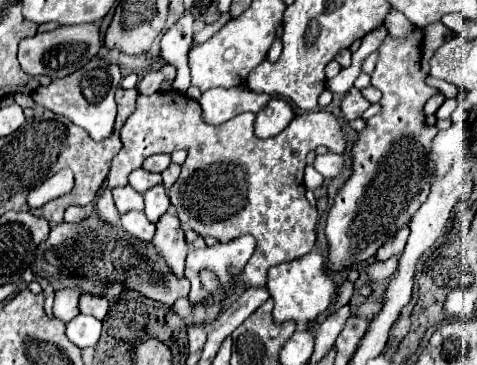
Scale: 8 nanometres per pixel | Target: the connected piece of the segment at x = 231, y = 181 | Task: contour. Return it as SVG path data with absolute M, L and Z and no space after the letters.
M176 90L154 92L150 96L138 96L136 110L132 112L132 116L126 120L126 124L120 130L122 148L112 158L106 182L110 188L126 186L128 174L134 168L140 168L148 156L152 156L156 152L188 150L186 162L182 164L180 180L172 186L172 192L170 192L170 202L176 206L182 226L192 228L200 236L214 236L220 242L228 242L242 234L254 236L258 246L256 246L256 252L252 254L250 262L246 264L246 270L240 276L238 284L266 286L268 270L272 266L290 262L294 258L308 254L316 242L314 226L318 220L318 212L304 196L306 154L310 150L316 150L322 144L328 144L328 150L332 150L332 152L342 152L348 146L348 138L342 134L338 120L330 112L324 112L324 110L304 112L304 114L294 116L294 120L288 124L288 128L284 128L278 136L272 136L266 140L254 136L252 124L254 124L254 114L244 112L244 114L238 114L236 118L228 120L226 124L210 126L202 120L200 104Z

